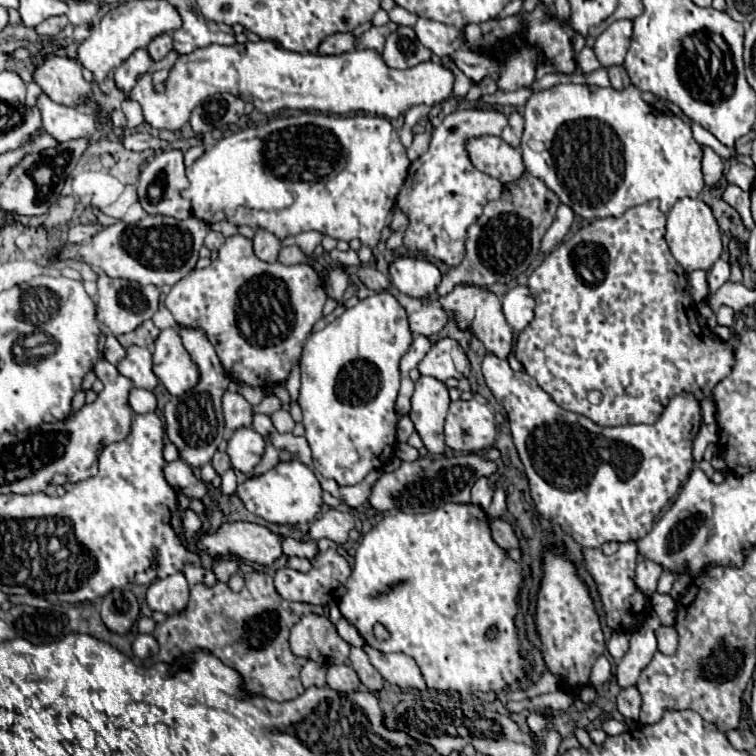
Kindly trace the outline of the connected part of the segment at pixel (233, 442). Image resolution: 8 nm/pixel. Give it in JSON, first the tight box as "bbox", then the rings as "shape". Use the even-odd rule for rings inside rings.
{"bbox":[227,428,265,476],"shape":[[[239,428],[229,438],[227,454],[231,458],[231,464],[235,470],[247,476],[251,476],[253,468],[261,462],[263,452],[265,452],[265,440],[253,428]]]}

